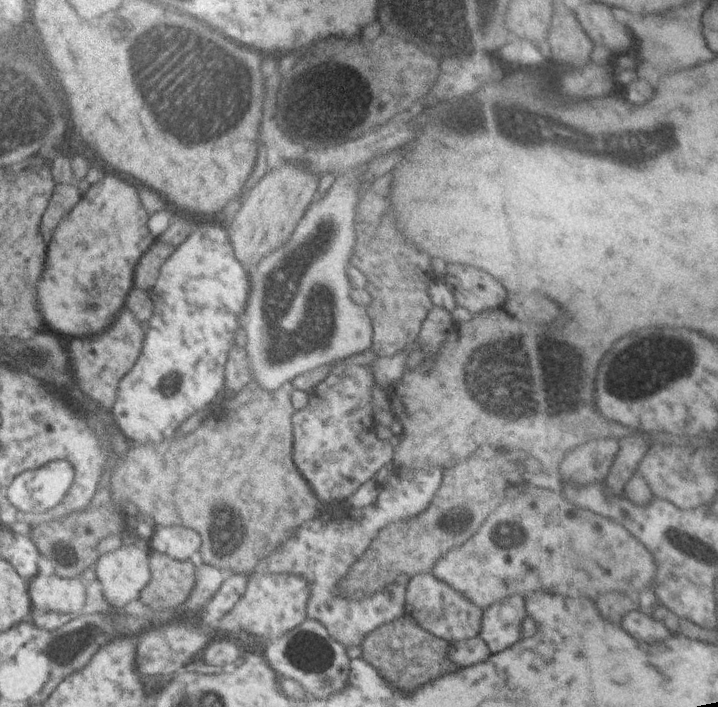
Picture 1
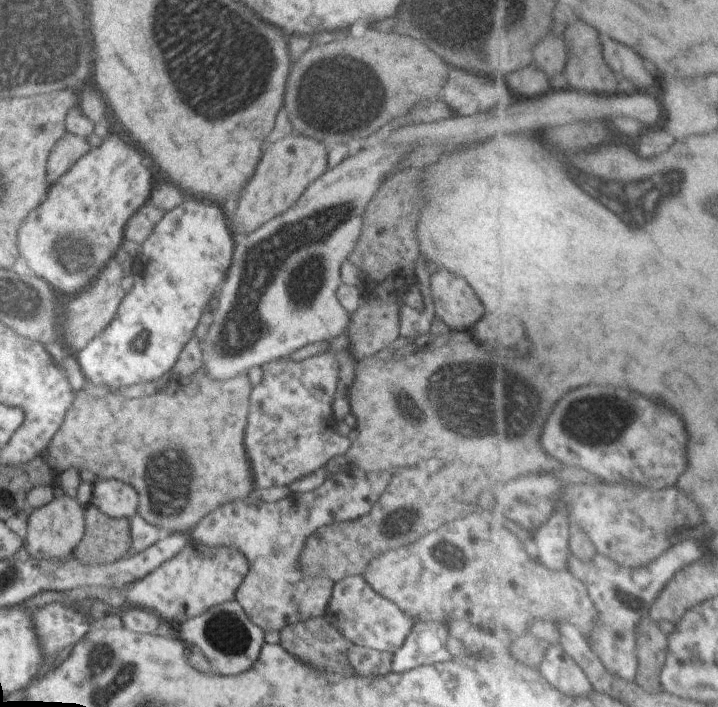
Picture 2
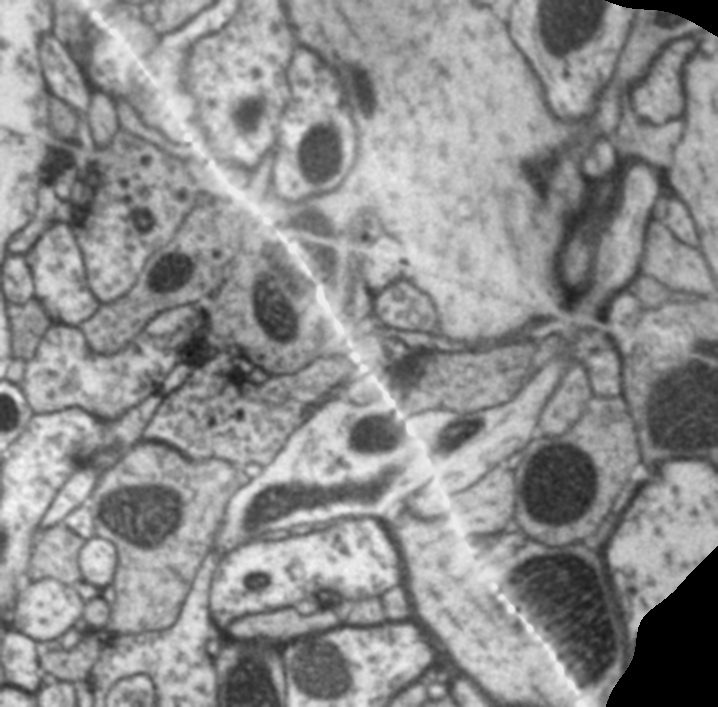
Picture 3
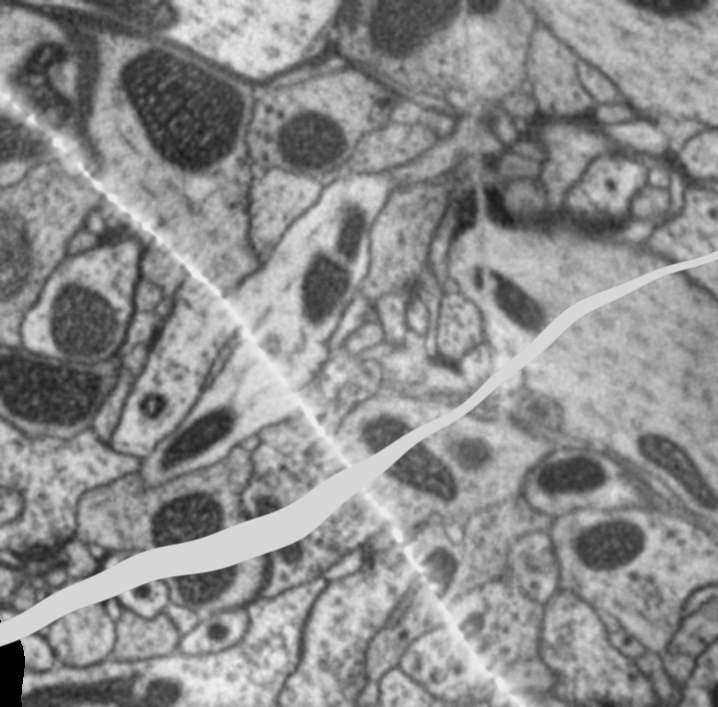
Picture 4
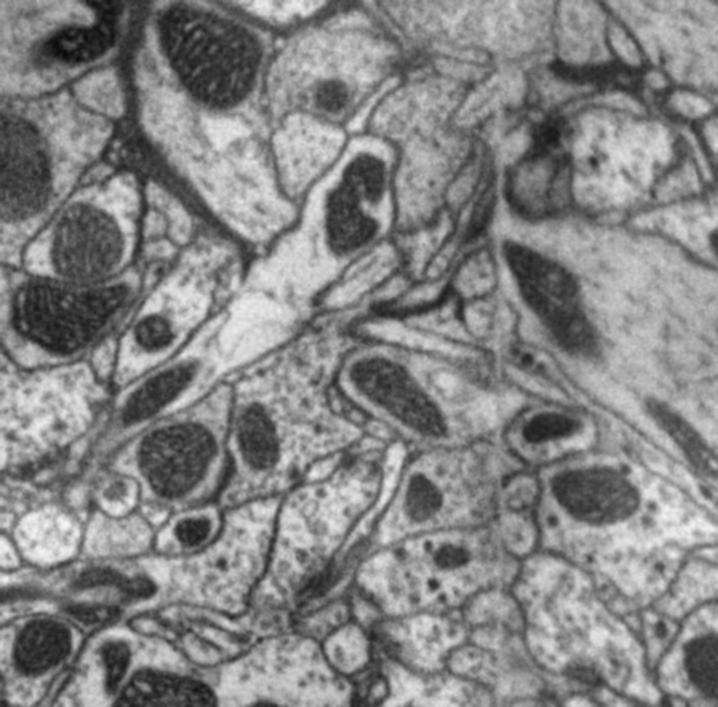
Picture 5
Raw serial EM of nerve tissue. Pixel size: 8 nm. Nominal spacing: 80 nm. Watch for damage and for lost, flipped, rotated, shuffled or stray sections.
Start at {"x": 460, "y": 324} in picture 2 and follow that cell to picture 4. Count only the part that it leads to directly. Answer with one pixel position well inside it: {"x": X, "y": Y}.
{"x": 459, "y": 329}

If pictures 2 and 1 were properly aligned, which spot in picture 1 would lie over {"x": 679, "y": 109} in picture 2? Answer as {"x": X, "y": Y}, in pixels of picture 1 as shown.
{"x": 661, "y": 56}

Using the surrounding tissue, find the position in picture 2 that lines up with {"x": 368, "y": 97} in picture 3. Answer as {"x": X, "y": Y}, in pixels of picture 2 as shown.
{"x": 648, "y": 393}

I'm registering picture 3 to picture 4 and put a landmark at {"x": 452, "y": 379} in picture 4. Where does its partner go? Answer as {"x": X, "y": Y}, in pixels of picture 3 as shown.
{"x": 366, "y": 298}

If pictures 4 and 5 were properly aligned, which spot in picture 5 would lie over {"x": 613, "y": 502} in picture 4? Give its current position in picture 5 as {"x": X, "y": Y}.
{"x": 603, "y": 455}

